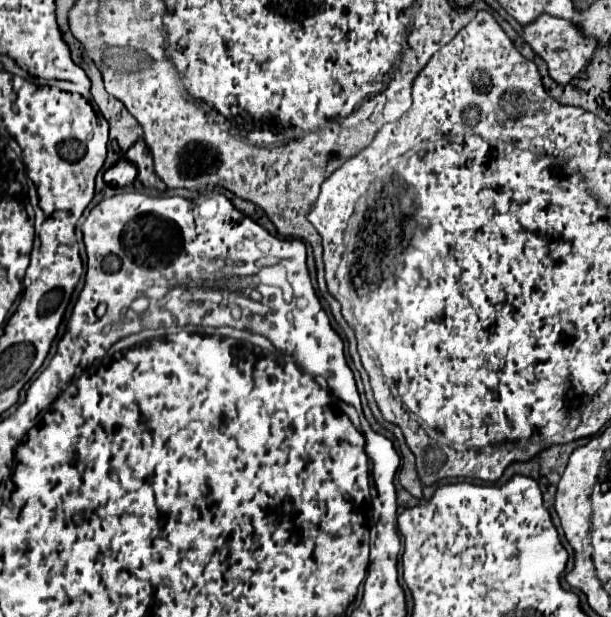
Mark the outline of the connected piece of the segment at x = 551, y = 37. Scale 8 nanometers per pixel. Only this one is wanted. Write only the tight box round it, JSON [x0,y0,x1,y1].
[507,16,595,86]

